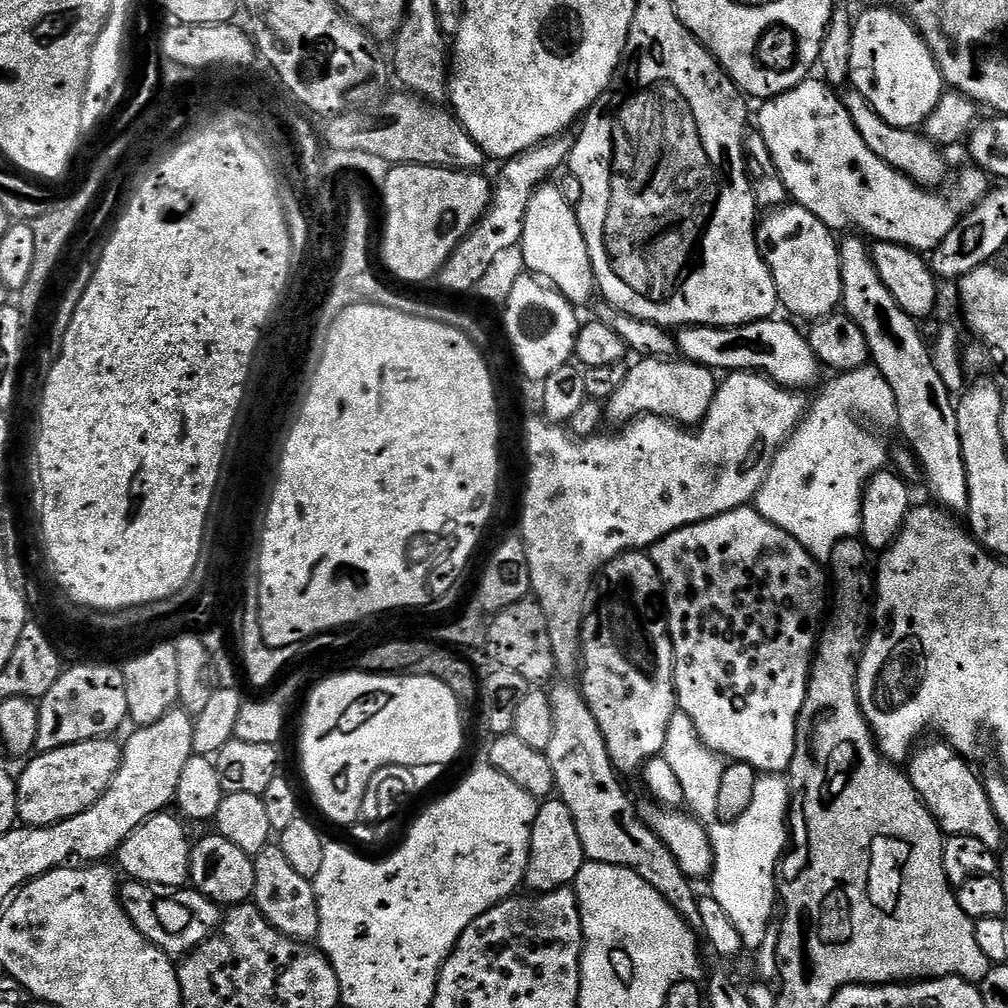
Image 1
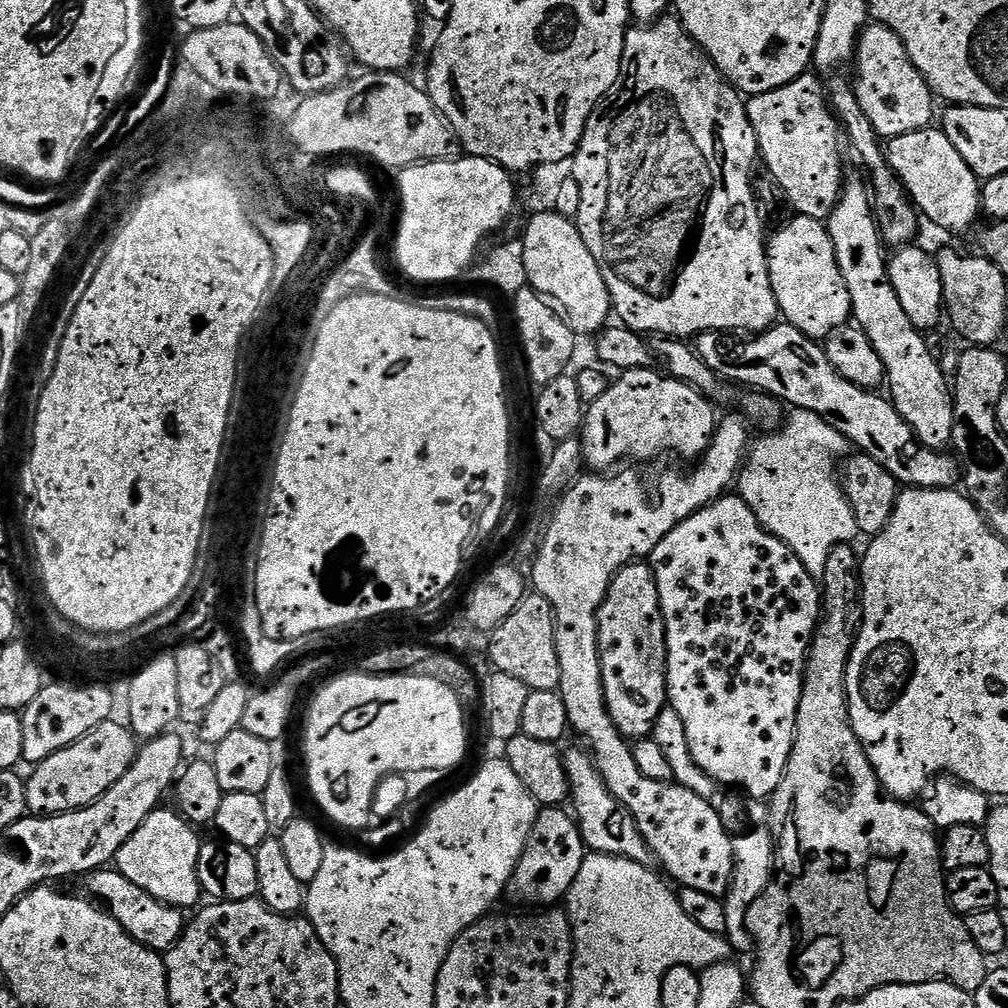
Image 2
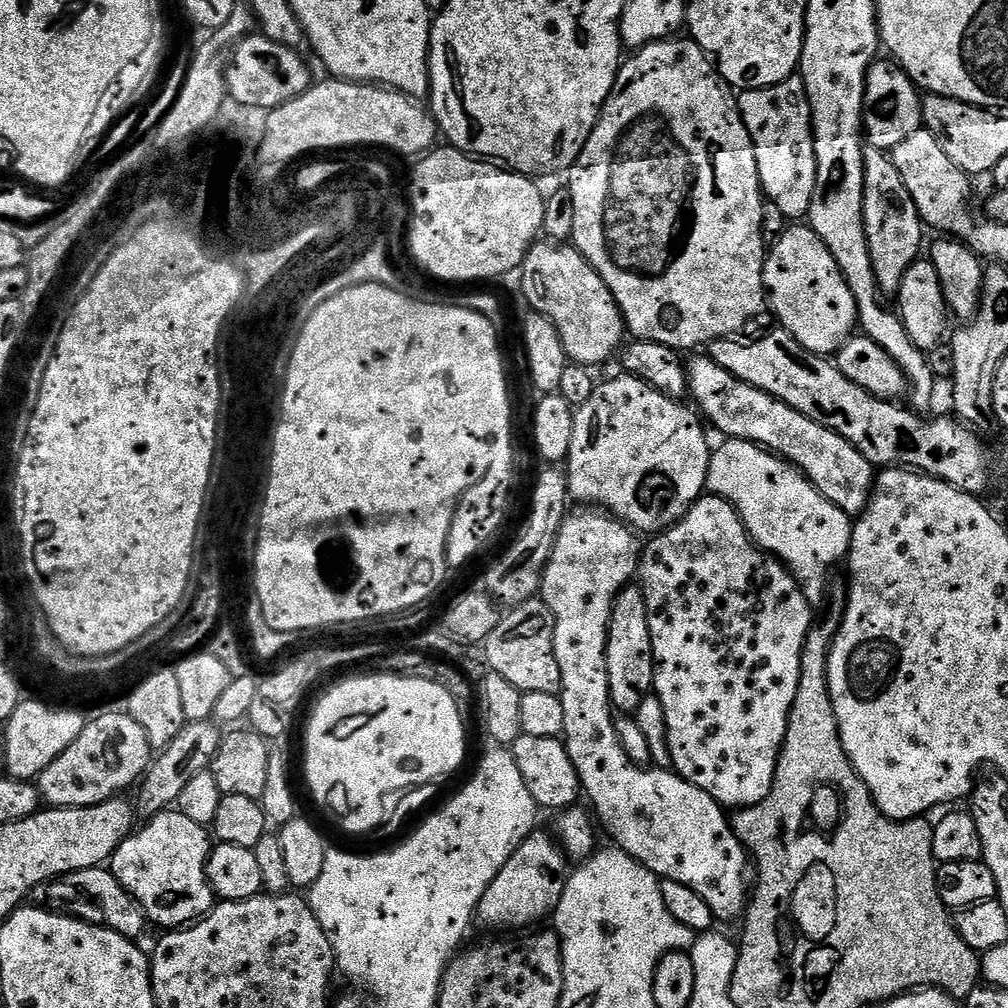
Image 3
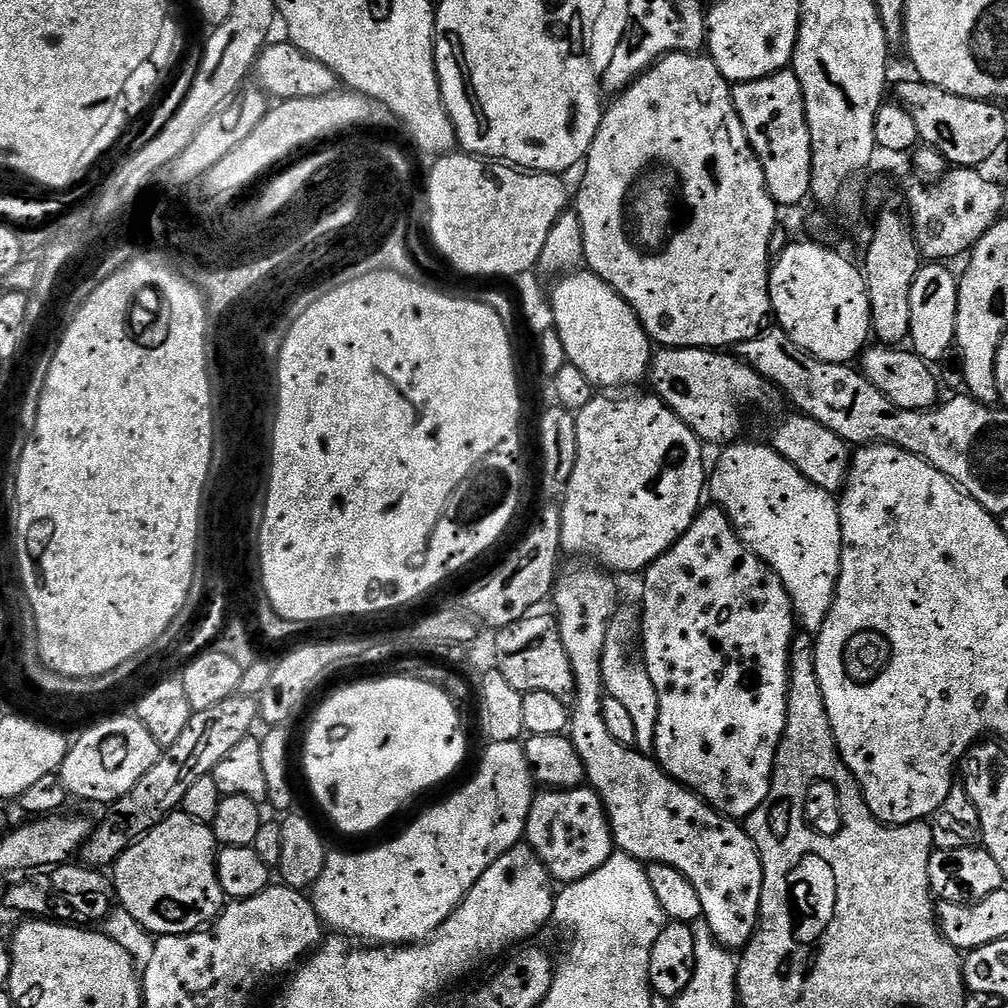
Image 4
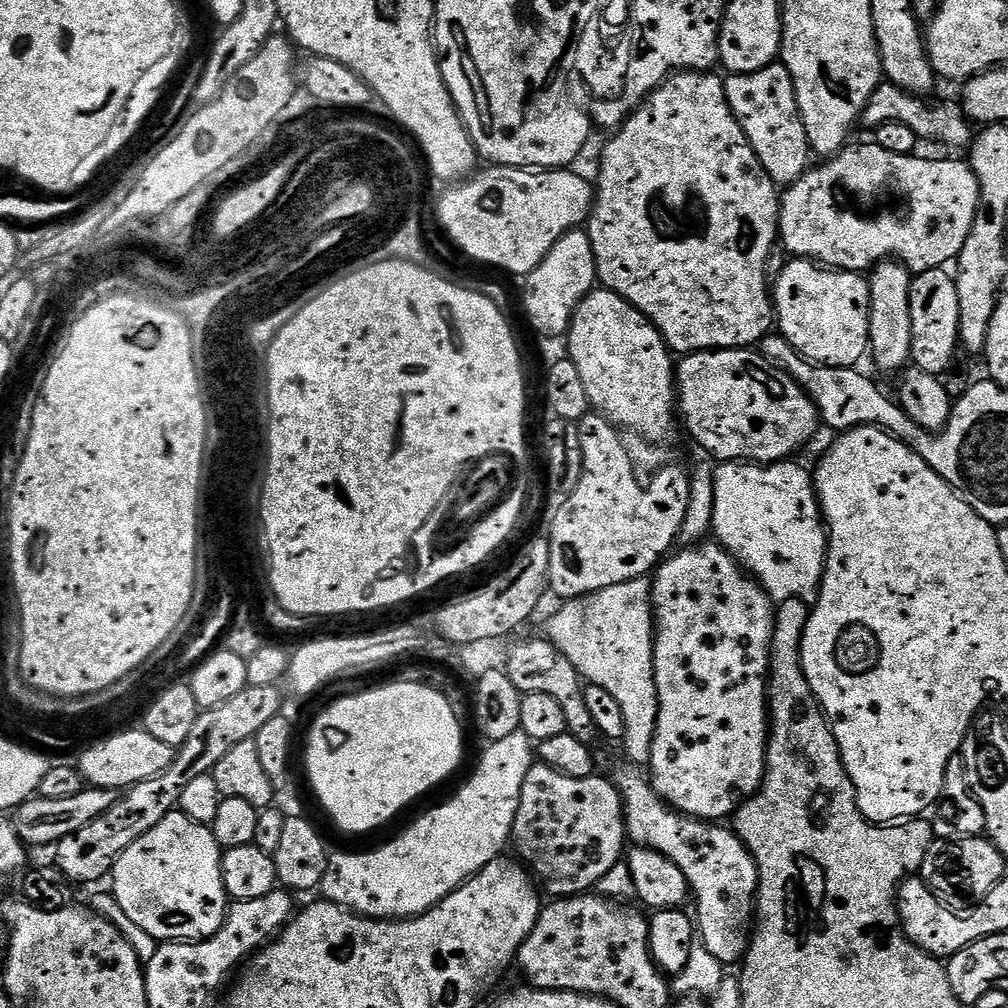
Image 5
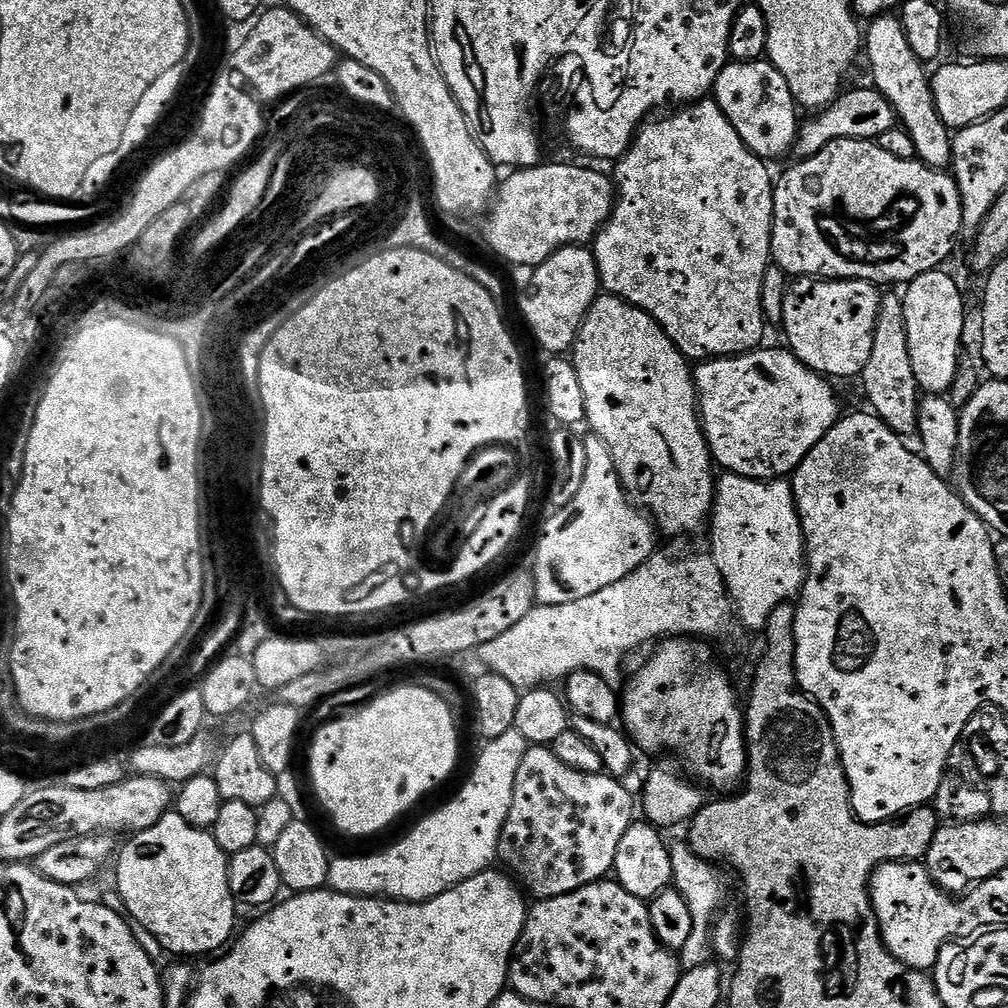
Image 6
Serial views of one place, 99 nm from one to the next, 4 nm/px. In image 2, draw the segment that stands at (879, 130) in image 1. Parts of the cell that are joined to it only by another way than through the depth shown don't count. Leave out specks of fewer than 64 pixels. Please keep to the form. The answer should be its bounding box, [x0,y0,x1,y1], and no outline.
[886,127,981,232]

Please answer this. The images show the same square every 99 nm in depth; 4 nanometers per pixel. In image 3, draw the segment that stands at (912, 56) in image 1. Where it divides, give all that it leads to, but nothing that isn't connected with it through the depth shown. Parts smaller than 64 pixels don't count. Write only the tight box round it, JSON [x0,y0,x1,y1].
[864,63,922,150]

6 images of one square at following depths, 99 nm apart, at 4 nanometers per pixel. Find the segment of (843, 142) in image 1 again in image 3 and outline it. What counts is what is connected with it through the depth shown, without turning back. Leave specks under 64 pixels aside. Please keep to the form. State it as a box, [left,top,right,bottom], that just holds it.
[738,74,817,221]

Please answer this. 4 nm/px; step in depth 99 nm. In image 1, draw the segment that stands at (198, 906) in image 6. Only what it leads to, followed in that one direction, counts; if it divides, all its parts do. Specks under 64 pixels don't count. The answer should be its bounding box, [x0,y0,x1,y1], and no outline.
[118,814,190,890]

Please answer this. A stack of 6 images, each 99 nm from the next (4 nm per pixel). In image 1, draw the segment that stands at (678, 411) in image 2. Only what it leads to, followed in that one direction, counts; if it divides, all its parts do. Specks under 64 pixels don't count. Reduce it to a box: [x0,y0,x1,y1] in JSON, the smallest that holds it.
[606,358,718,426]

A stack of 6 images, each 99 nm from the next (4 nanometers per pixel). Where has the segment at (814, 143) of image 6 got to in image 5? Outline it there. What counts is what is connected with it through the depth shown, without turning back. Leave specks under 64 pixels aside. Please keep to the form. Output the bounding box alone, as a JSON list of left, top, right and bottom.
[862,82,974,149]

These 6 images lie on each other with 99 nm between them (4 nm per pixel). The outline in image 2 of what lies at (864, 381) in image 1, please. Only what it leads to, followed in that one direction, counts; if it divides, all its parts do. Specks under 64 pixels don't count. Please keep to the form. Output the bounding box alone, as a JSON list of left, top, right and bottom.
[738,408,858,578]

